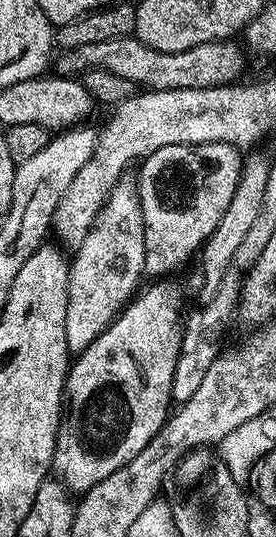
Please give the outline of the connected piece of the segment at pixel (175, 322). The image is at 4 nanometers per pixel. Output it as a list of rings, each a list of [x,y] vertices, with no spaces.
[[[172,278],[153,280],[156,280],[153,284],[145,283],[129,300],[116,321],[85,352],[79,353],[71,361],[68,380],[64,383],[66,403],[62,409],[52,463],[55,475],[60,475],[73,488],[73,493],[90,491],[96,483],[130,463],[158,435],[170,416],[174,362],[178,362],[178,350],[184,333],[182,312],[180,316],[180,303],[184,296]]]

